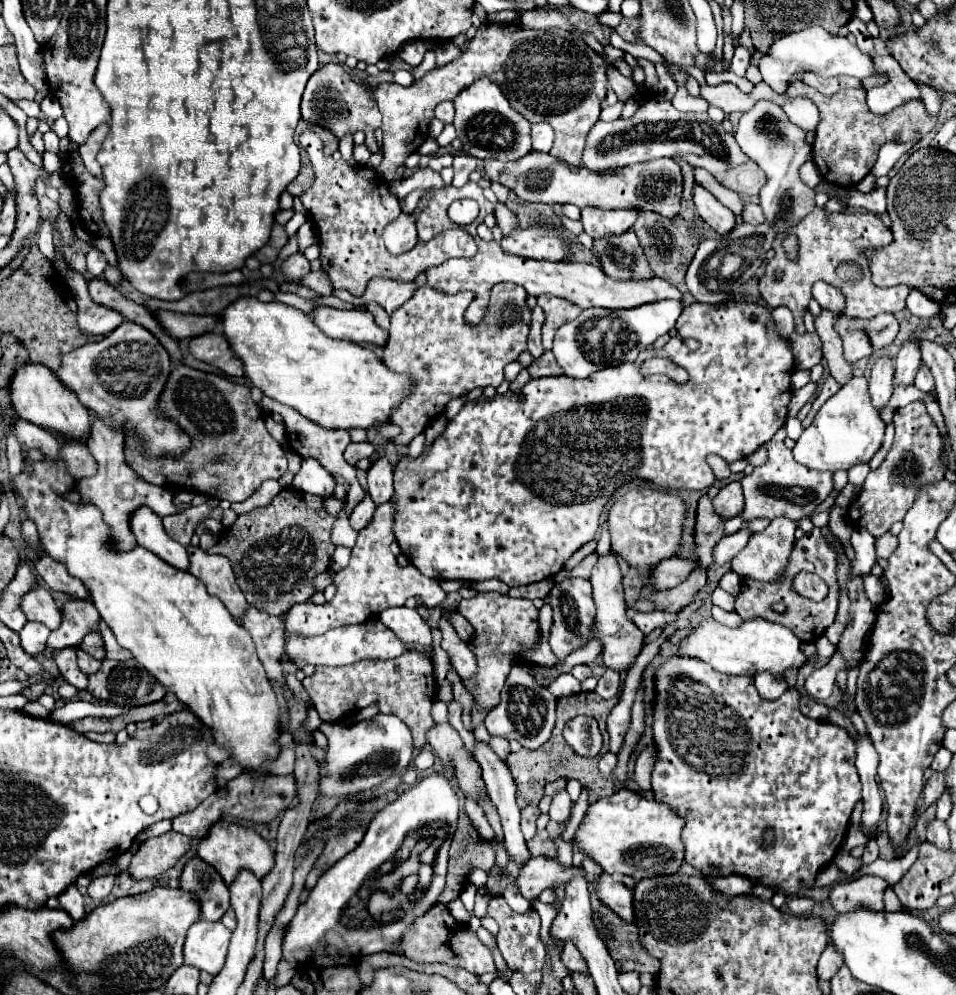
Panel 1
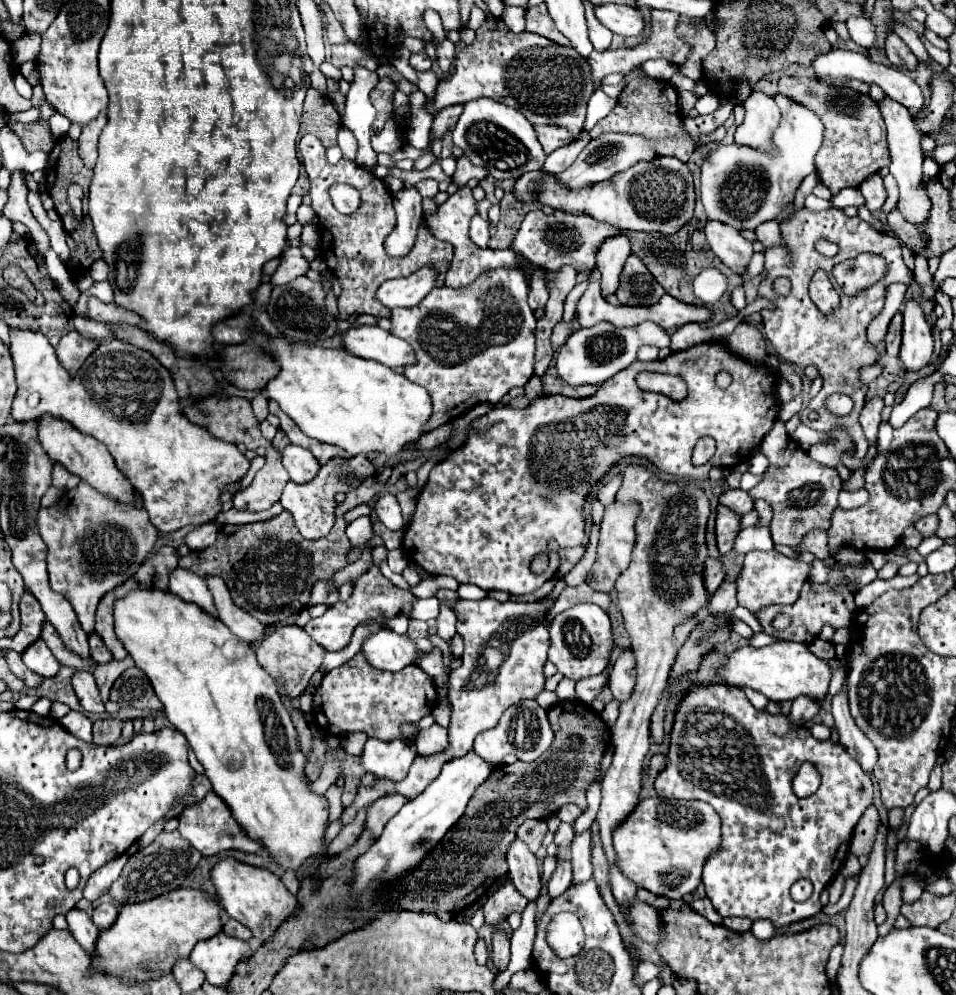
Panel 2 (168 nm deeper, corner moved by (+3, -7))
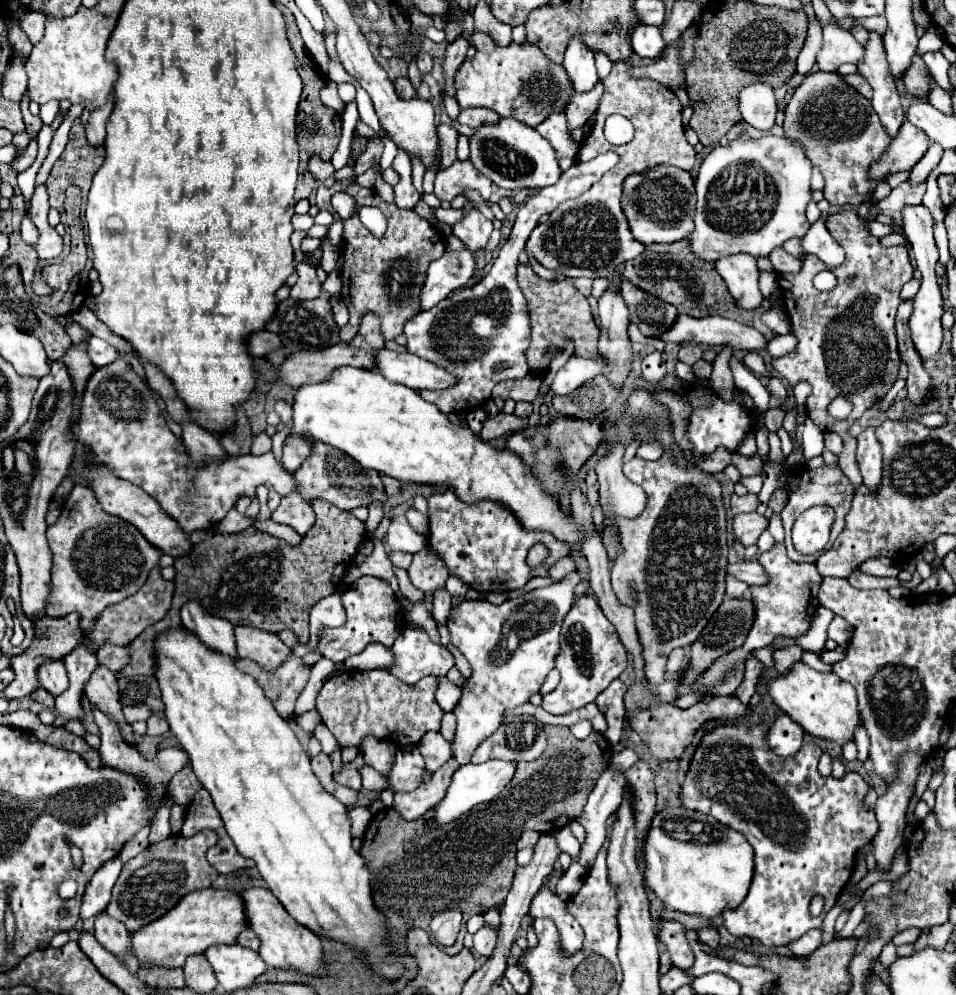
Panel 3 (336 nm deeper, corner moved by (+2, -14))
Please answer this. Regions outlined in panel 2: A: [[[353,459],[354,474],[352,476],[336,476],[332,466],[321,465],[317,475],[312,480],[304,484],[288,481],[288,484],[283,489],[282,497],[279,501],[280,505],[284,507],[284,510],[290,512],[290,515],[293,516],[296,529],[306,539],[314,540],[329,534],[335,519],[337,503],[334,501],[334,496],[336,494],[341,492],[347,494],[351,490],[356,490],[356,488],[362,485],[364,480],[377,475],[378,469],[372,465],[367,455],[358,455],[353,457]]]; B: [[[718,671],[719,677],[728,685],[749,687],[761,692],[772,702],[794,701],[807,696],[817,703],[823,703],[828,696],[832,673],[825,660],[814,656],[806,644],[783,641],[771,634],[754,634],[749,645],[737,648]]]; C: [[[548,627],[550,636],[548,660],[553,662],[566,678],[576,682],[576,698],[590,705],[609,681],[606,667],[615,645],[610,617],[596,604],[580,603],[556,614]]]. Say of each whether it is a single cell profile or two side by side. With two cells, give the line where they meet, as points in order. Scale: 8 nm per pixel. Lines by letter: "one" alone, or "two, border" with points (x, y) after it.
A: one
B: two, border (781, 640), (761, 647), (748, 645)
C: two, border (606, 671), (584, 677), (576, 682)

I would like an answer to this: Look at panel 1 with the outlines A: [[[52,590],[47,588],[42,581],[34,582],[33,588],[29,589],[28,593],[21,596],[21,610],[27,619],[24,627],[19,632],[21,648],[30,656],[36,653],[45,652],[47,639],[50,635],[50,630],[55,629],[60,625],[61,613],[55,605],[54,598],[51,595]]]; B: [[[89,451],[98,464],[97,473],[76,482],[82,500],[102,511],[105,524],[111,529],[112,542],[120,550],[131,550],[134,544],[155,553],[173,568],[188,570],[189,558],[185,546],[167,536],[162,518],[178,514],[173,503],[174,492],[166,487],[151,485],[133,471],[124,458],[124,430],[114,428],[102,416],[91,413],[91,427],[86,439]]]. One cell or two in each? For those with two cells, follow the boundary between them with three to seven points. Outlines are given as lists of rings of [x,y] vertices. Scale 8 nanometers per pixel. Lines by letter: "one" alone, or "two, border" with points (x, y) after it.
A: two, border (27, 620), (39, 620), (49, 630)
B: two, border (161, 518), (144, 504), (138, 507), (128, 517), (129, 530), (134, 536), (136, 543)

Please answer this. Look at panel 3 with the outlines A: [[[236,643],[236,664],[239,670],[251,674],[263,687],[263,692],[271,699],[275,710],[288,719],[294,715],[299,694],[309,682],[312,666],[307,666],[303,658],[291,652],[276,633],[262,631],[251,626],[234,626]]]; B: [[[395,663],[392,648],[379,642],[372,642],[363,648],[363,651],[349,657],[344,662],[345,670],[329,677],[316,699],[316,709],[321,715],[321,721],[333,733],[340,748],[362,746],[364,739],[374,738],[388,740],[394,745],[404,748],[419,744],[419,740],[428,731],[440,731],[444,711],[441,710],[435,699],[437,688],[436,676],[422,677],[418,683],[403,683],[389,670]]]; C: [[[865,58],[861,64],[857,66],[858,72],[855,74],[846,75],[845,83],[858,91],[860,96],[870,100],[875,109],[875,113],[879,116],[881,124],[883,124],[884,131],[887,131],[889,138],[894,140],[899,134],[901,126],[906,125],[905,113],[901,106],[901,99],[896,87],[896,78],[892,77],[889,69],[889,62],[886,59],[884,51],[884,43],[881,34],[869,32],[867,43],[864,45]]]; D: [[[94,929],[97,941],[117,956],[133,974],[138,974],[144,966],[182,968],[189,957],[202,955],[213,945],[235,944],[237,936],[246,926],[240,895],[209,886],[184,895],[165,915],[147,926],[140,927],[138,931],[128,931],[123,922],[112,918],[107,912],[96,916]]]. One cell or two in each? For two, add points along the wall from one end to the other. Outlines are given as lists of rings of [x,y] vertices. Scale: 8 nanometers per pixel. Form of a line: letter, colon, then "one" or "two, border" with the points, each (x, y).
A: two, border (290, 651), (273, 669), (267, 669), (251, 658), (237, 658)
B: two, border (345, 670), (366, 670), (387, 670)
C: two, border (858, 71), (871, 87), (873, 94), (870, 99)
D: two, border (130, 932), (130, 952), (140, 967)

